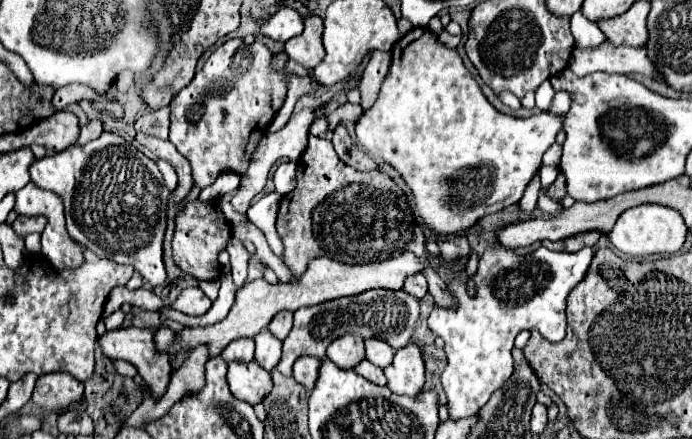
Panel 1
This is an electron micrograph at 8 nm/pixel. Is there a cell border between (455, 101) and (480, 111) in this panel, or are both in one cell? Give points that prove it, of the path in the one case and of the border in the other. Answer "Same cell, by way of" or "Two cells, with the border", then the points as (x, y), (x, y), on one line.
Same cell, by way of (469, 105)

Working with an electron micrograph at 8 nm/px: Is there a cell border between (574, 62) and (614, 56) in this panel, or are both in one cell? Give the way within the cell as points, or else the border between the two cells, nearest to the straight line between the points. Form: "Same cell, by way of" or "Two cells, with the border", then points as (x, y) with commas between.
Same cell, by way of (586, 66)

